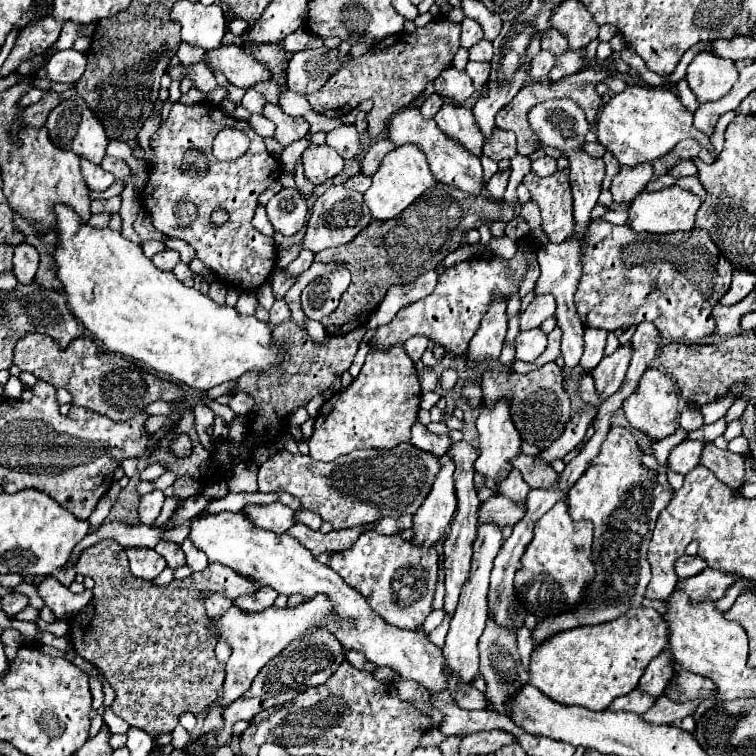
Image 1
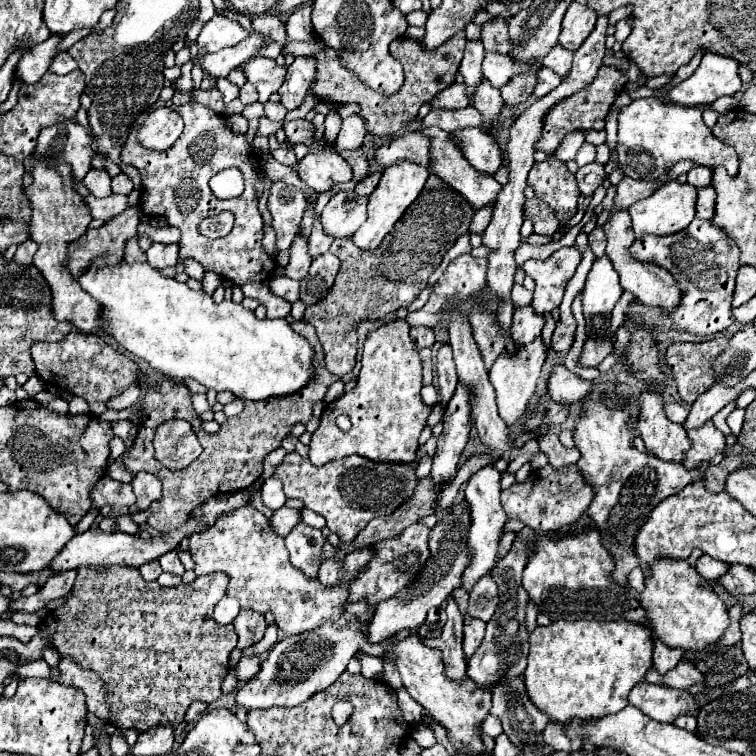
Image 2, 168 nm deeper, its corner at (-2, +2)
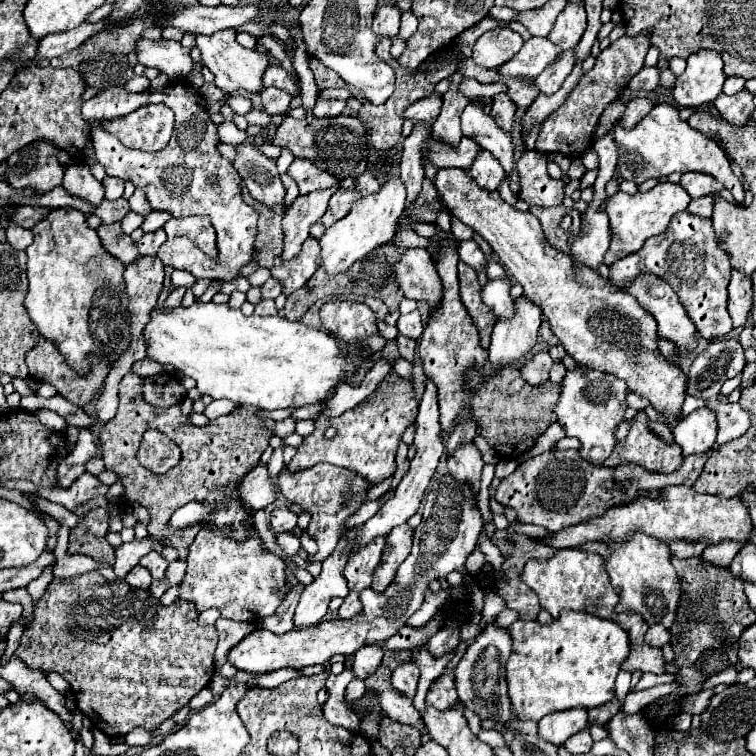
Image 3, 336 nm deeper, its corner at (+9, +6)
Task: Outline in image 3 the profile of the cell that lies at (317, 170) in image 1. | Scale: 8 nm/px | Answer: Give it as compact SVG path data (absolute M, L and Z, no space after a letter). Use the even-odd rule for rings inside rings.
M293 160L293 164L289 166L287 174L297 182L299 186L299 194L305 196L305 194L311 194L315 190L325 190L325 188L331 188L331 186L337 186L339 180L319 168L315 168L309 160Z

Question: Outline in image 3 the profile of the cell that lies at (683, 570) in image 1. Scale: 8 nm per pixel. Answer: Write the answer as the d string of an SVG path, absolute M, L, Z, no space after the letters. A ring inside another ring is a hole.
M725 540L725 542L719 542L719 544L711 544L703 554L701 554L701 560L709 560L711 564L717 564L717 566L729 566L735 558L735 554L741 550L741 544L737 542L731 542L731 540Z

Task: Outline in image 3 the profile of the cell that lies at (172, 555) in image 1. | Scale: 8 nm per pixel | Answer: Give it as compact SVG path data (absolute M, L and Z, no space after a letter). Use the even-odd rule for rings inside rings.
M149 552L149 554L145 554L145 556L139 560L139 566L147 568L155 580L165 578L167 560L165 560L161 554L157 554L157 552Z

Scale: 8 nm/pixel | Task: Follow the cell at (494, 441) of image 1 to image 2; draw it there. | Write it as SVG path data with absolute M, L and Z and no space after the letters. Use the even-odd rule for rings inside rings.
M534 340L532 344L528 344L528 348L520 348L514 358L500 356L488 372L490 382L492 382L492 386L496 390L496 396L498 396L496 398L498 414L510 428L514 428L522 420L522 416L526 414L528 402L530 402L530 398L536 390L536 380L540 376L540 368L542 368L544 358L546 358L546 348L544 348L542 340Z

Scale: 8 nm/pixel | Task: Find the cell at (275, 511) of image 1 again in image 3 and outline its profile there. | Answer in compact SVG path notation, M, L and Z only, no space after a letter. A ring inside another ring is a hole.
M287 506L283 508L275 508L271 512L271 528L275 532L289 532L297 526L297 514L291 512Z

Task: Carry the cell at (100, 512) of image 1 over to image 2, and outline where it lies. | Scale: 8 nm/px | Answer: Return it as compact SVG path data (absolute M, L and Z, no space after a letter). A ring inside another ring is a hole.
M92 507L88 511L86 516L84 516L84 518L82 518L82 520L74 527L76 530L76 534L80 534L82 532L85 532L89 528L91 528L98 514L99 514L98 509L95 507Z

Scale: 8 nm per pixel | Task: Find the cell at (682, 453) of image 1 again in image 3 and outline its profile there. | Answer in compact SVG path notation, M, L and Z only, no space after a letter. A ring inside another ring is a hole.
M699 408L689 416L681 418L671 428L675 442L681 446L683 456L707 452L715 444L717 418L711 408Z

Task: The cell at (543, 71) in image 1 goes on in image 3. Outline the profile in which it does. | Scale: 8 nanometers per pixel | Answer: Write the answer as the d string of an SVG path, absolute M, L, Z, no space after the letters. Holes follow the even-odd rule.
M501 92L495 96L493 104L491 104L491 114L493 114L493 120L497 122L497 126L505 132L511 132L513 130L513 122L515 122L515 104L509 100L507 92Z

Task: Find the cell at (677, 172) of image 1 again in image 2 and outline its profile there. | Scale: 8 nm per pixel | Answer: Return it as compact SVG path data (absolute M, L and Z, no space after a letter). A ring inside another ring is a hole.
M694 166L690 172L688 172L688 184L692 186L708 186L712 182L712 170L710 168L704 168L704 166Z

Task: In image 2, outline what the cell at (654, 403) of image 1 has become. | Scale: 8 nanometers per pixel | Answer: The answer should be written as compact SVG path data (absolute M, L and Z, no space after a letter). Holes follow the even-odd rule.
M652 388L640 394L638 398L638 430L650 454L682 462L684 452L690 448L690 440L682 424L674 424L664 412L664 396Z

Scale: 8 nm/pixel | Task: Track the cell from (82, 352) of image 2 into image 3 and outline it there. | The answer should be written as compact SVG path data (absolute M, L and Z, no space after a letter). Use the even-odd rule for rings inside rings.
M39 340L39 344L35 344L33 350L27 352L27 366L29 366L29 376L31 380L35 382L47 382L47 384L53 384L57 388L57 392L73 402L75 406L85 406L89 404L97 392L103 388L103 380L107 378L109 374L109 364L105 358L99 358L99 356L91 356L91 374L87 376L79 376L77 372L73 372L73 368L69 368L65 364L65 358L61 356L61 352L57 352L57 346L53 342L47 342L47 340Z

